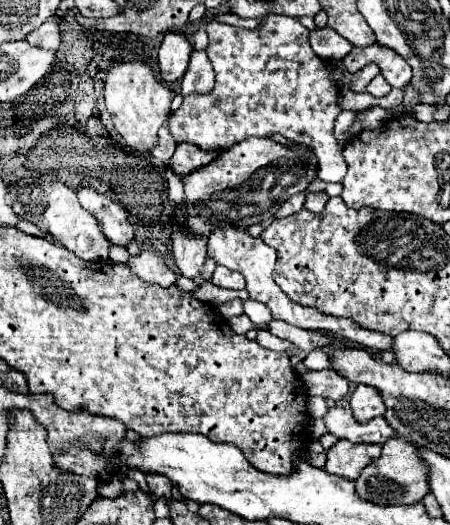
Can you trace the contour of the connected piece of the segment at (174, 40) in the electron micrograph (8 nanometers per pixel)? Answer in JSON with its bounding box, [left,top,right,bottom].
[159,33,191,83]

